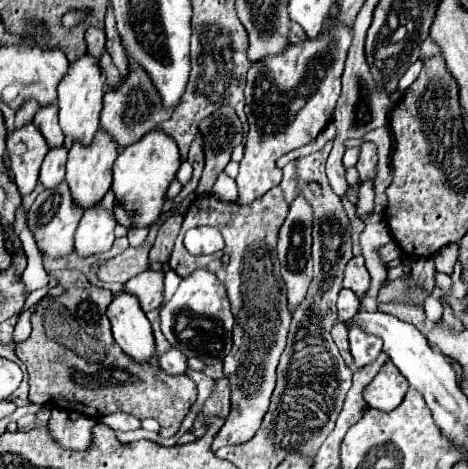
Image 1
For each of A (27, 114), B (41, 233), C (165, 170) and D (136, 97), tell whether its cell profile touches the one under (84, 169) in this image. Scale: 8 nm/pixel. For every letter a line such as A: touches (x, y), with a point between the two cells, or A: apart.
A: apart
B: touches (72, 196)
C: touches (112, 168)
D: touches (111, 136)

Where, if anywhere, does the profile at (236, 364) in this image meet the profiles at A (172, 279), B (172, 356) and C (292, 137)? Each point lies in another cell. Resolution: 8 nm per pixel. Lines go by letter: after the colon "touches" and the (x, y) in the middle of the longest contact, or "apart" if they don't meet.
A: touches (176, 273)
B: apart
C: touches (256, 198)

